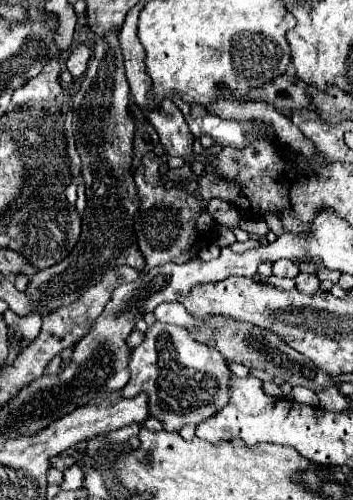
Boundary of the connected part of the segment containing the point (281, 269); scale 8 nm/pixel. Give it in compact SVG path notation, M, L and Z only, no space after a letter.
M275 261L273 263L273 275L275 277L295 277L299 273L299 267L295 261Z

